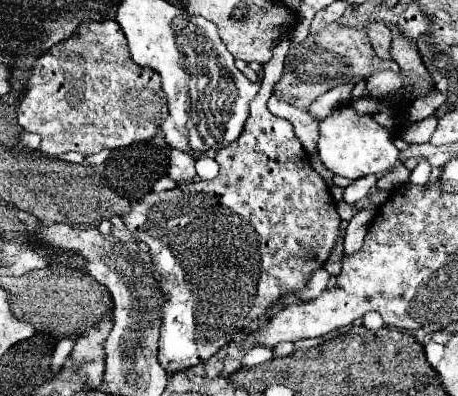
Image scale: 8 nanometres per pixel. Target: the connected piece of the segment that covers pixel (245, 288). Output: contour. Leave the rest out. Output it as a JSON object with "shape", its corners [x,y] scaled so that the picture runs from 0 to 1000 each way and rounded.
{"shape":[[[633,86],[629,96],[620,96],[620,106],[611,106],[611,116],[603,121],[603,136],[594,146],[594,157],[585,157],[576,167],[576,197],[568,212],[568,227],[559,237],[559,247],[546,258],[546,293],[541,308],[533,318],[533,333],[524,338],[520,354],[511,354],[507,364],[498,364],[489,379],[480,379],[472,389],[472,409],[480,414],[480,439],[459,455],[459,460],[424,460],[424,465],[393,465],[380,480],[367,485],[349,485],[349,490],[319,490],[306,510],[297,510],[284,530],[279,545],[271,545],[271,566],[275,576],[297,596],[301,611],[314,611],[323,621],[323,641],[332,652],[332,667],[341,672],[341,687],[349,692],[349,717],[358,732],[358,768],[354,768],[354,823],[349,823],[349,884],[345,884],[345,914],[358,924],[358,934],[367,944],[384,944],[393,934],[406,934],[415,924],[432,924],[445,919],[450,909],[459,909],[480,879],[489,879],[493,869],[502,869],[511,859],[511,848],[520,838],[528,838],[550,808],[568,803],[581,793],[585,778],[594,778],[598,768],[607,768],[607,758],[624,742],[642,742],[646,732],[659,732],[668,722],[668,707],[681,687],[690,687],[694,677],[703,677],[716,657],[716,646],[725,641],[729,611],[742,596],[742,545],[734,535],[734,510],[725,505],[716,470],[707,465],[707,455],[699,449],[699,439],[690,439],[672,409],[672,389],[664,384],[655,354],[646,348],[646,338],[638,338],[638,313],[620,298],[607,298],[598,288],[590,288],[581,258],[594,242],[594,217],[598,207],[611,202],[616,177],[620,177],[620,146],[633,116]]]}

